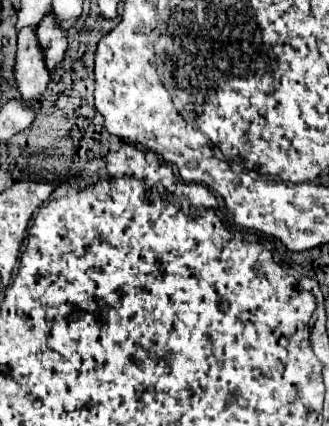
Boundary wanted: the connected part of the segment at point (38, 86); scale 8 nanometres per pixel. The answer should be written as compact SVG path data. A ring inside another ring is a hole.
M36 30L18 32L16 54L16 80L24 102L34 102L50 82L48 68L44 66L44 54L36 46Z

